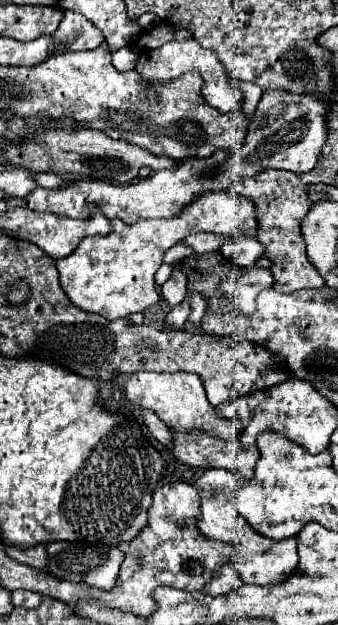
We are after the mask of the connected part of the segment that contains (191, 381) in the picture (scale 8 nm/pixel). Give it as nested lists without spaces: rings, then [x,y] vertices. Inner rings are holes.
[[[134,373],[124,387],[128,401],[138,403],[146,409],[152,409],[168,427],[180,431],[204,429],[222,439],[238,439],[242,425],[234,419],[224,419],[214,413],[214,407],[208,403],[202,381],[194,373]]]

